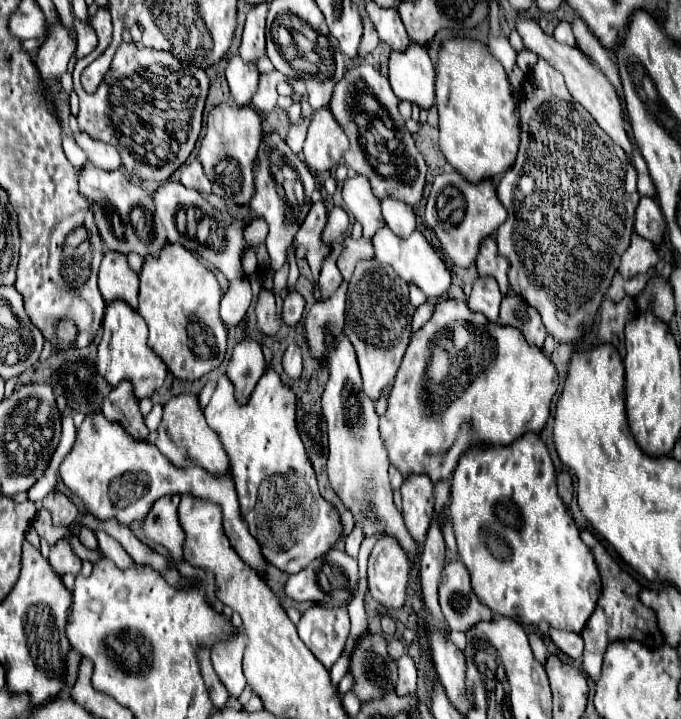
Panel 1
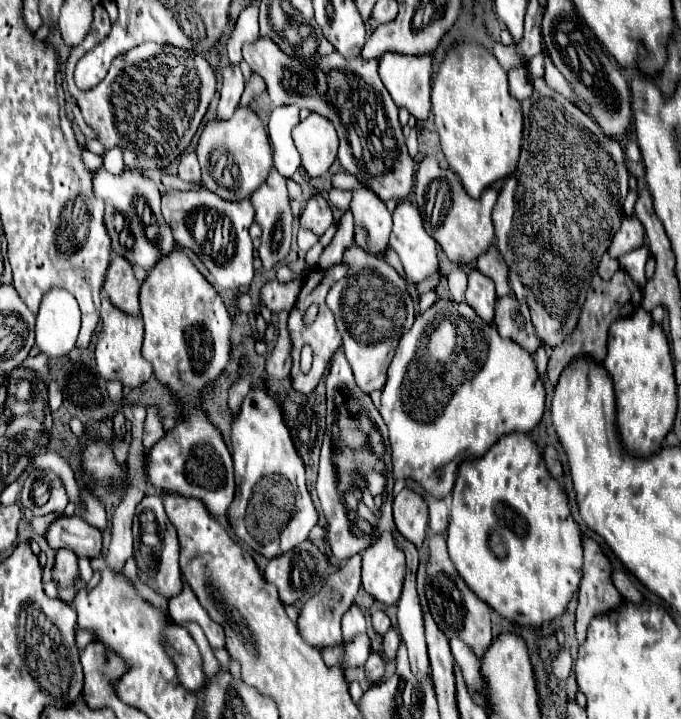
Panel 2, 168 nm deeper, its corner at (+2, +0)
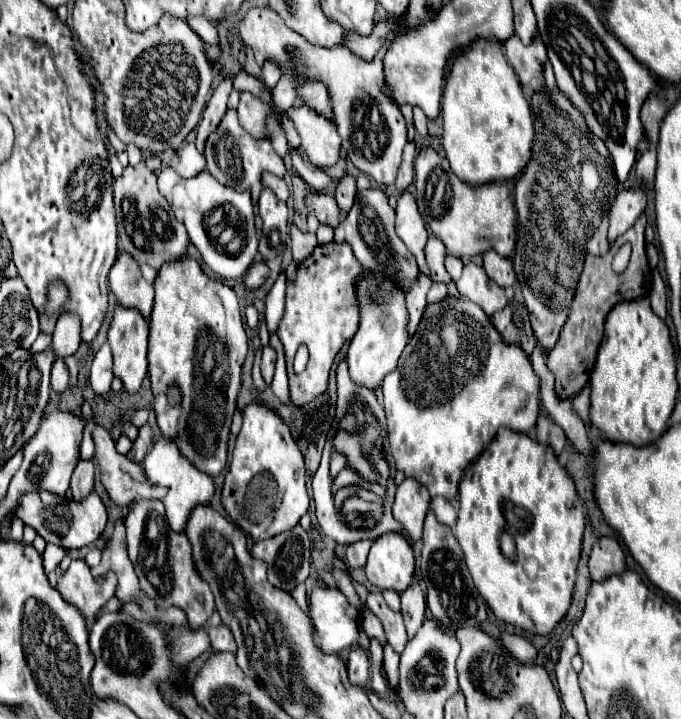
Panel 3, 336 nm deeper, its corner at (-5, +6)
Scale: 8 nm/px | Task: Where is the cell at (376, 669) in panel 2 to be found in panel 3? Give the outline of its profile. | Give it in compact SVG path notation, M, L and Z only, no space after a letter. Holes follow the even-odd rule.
M356 647L350 651L350 659L348 659L348 675L350 681L358 687L364 687L368 683L368 669L370 669L370 657L368 657L368 649Z

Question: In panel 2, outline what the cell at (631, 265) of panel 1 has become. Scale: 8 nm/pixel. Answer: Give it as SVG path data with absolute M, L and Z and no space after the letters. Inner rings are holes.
M637 215L631 217L623 217L621 227L617 229L617 233L611 237L611 247L609 247L609 255L613 259L617 259L619 255L639 247L645 239L645 231L641 221L637 219Z

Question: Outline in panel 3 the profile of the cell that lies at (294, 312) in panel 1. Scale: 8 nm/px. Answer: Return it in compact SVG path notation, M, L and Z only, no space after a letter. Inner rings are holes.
M254 263L248 271L246 271L246 277L244 277L244 283L248 289L260 289L266 279L270 275L270 269L266 263Z

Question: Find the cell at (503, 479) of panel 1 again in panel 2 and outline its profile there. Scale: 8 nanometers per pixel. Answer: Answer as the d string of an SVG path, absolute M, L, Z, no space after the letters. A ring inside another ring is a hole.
M503 435L483 457L459 467L447 551L469 589L501 617L541 627L565 611L581 583L581 531L571 517L565 489L547 471L531 437Z

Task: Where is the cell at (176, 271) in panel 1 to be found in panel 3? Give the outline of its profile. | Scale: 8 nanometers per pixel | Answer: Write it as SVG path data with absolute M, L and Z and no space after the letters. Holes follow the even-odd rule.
M180 257L176 261L164 263L156 275L154 281L154 289L156 289L156 303L154 303L154 311L150 317L150 339L148 339L148 371L150 371L150 381L152 381L152 393L154 393L154 409L156 409L156 419L158 419L158 427L162 427L162 435L168 437L170 441L174 441L180 449L180 453L202 473L210 475L210 477L218 477L222 473L226 473L228 467L228 437L230 437L230 423L232 423L232 413L236 411L236 397L240 391L240 375L242 375L242 363L248 351L248 339L244 333L244 325L242 325L242 317L240 317L240 309L238 309L238 299L236 293L226 287L224 283L214 283L204 271L202 265L192 259L192 257ZM170 387L178 387L182 393L182 401L180 401L180 409L178 405L170 405L166 399L166 393Z

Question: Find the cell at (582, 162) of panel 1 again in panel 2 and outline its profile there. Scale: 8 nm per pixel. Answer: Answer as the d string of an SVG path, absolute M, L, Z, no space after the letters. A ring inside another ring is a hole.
M535 79L533 95L527 97L523 107L523 149L519 165L499 193L493 207L493 225L497 249L509 267L509 285L531 313L531 321L541 343L557 347L577 325L585 289L597 271L597 263L605 253L605 243L611 243L611 229L619 227L623 219L621 201L627 195L629 171L621 145L599 129L599 125L573 105L563 95L547 87L545 79Z

